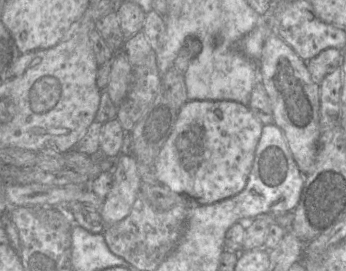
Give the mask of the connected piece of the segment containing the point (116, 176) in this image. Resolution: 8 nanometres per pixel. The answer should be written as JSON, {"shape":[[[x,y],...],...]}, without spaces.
{"shape":[[[120,154],[115,159],[112,174],[111,189],[99,211],[106,226],[116,224],[130,214],[142,184],[137,160],[132,154]]]}

